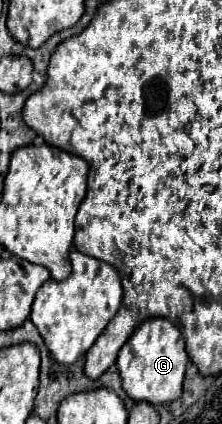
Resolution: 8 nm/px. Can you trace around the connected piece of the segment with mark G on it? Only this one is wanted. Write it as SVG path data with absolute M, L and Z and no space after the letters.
M149 318L137 326L137 330L131 334L131 338L119 350L117 370L121 374L123 390L127 392L127 396L131 396L135 402L149 402L153 406L161 406L161 404L171 404L181 398L187 362L189 362L189 356L185 352L185 340L183 340L179 328L165 318Z

